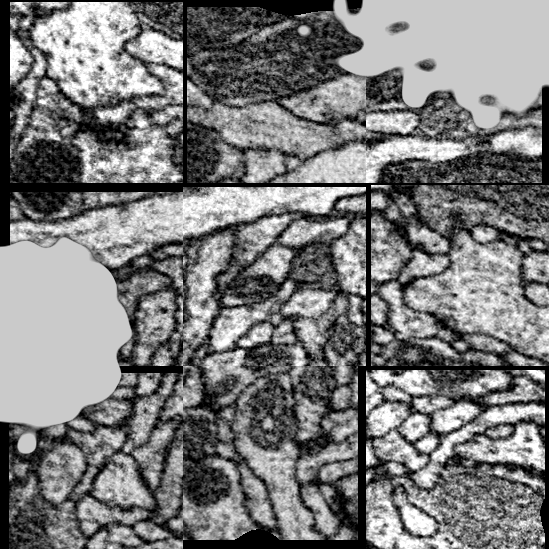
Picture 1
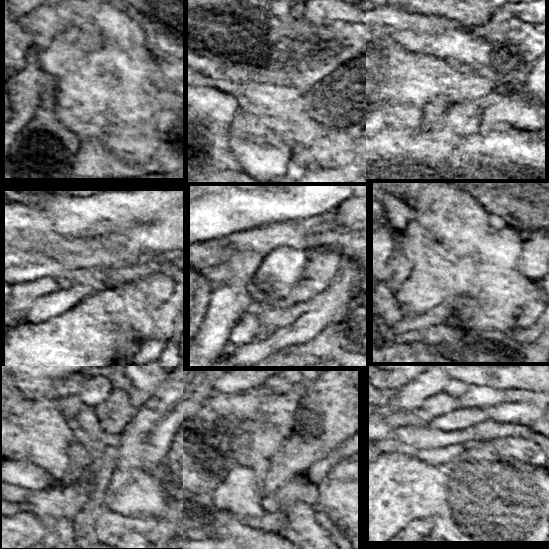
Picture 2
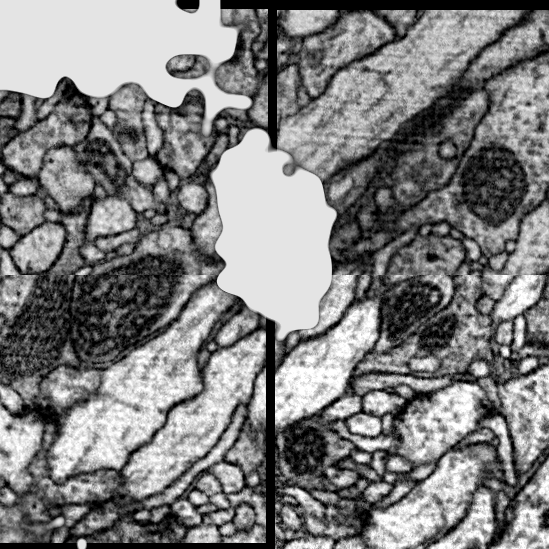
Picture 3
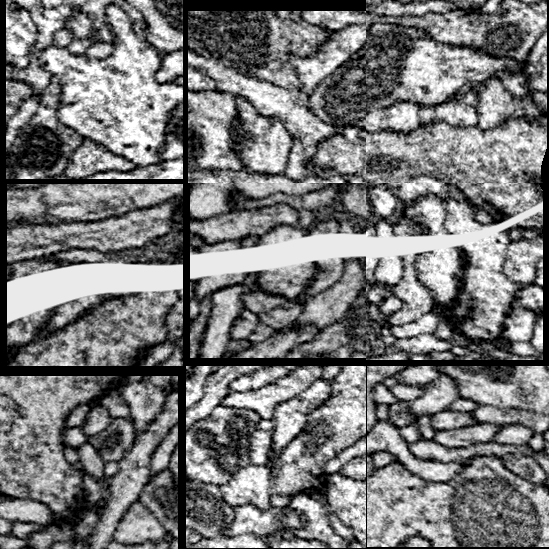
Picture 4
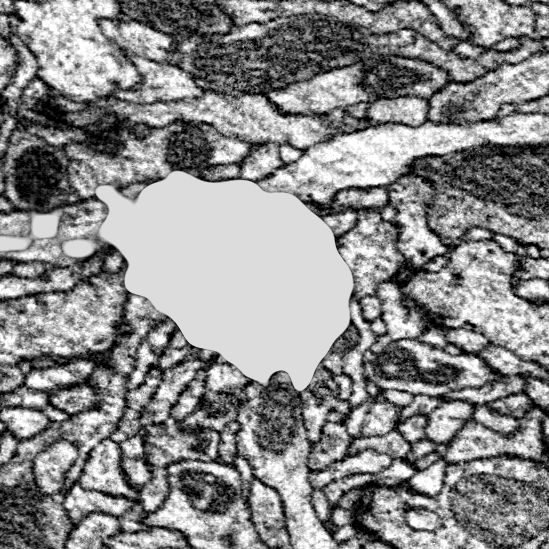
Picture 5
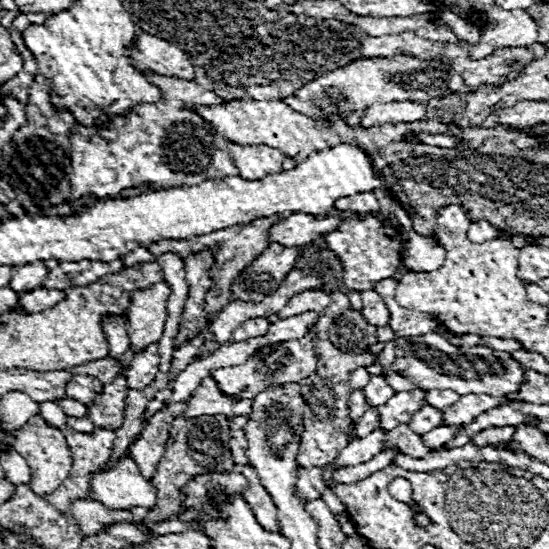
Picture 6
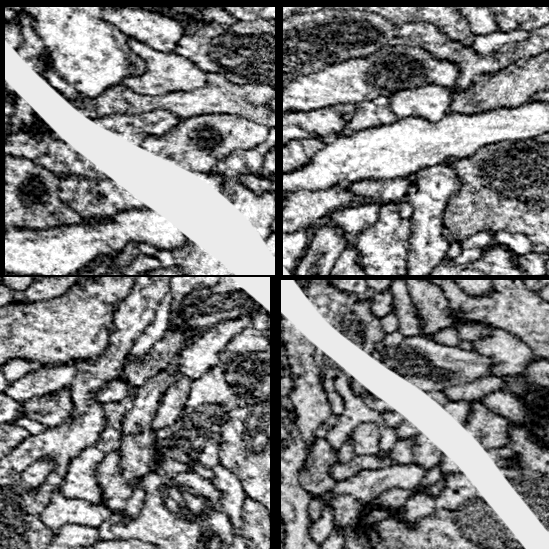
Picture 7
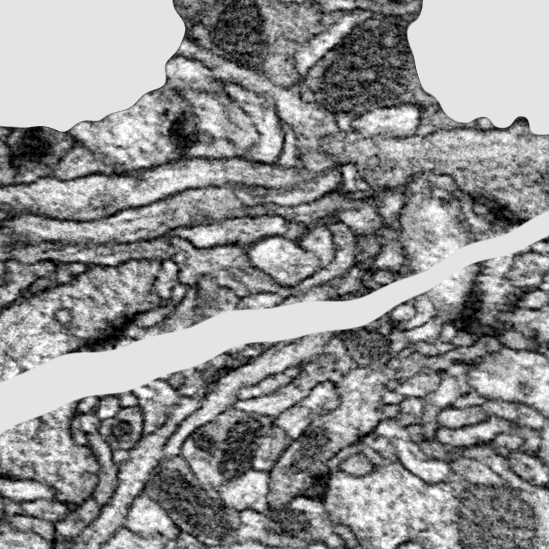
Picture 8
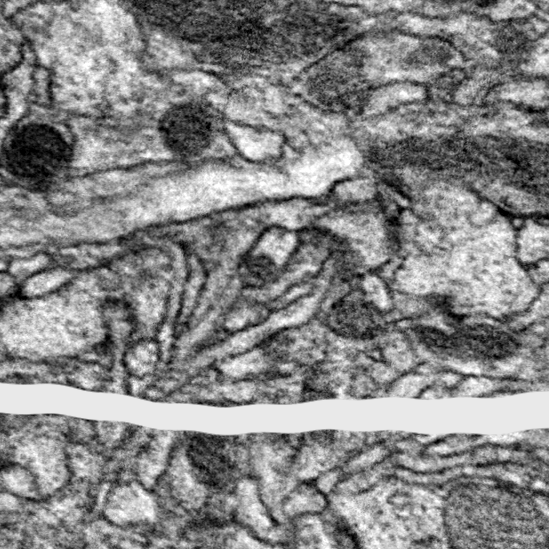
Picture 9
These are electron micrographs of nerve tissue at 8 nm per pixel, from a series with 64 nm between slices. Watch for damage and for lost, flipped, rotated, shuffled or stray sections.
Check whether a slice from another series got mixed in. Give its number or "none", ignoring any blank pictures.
3

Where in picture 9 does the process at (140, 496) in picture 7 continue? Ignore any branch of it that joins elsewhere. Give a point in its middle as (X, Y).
(204, 460)

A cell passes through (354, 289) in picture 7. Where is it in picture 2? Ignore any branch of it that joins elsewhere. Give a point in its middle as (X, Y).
(279, 319)

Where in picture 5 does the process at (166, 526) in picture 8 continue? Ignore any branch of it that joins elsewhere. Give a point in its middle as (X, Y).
(103, 472)

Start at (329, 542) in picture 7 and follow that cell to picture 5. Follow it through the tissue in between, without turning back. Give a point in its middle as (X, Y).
(342, 517)

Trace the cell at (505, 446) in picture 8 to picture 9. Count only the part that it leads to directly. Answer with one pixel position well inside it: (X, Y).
(521, 437)

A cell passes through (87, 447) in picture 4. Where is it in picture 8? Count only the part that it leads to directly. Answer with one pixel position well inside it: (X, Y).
(109, 473)

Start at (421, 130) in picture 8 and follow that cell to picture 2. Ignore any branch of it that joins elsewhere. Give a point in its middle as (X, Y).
(465, 118)

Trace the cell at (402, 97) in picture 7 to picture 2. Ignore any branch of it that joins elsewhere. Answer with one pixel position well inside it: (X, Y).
(402, 117)

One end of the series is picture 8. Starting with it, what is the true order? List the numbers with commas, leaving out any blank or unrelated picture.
8, 4, 2, 9, 6, 1, 5, 7

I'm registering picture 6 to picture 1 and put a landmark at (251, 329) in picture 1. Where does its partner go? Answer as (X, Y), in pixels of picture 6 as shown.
(251, 325)

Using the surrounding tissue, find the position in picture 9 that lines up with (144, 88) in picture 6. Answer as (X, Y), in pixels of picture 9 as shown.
(144, 74)

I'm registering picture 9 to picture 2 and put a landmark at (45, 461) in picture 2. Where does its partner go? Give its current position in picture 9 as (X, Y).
(44, 472)

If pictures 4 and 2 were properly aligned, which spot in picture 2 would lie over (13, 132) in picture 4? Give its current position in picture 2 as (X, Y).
(13, 135)

